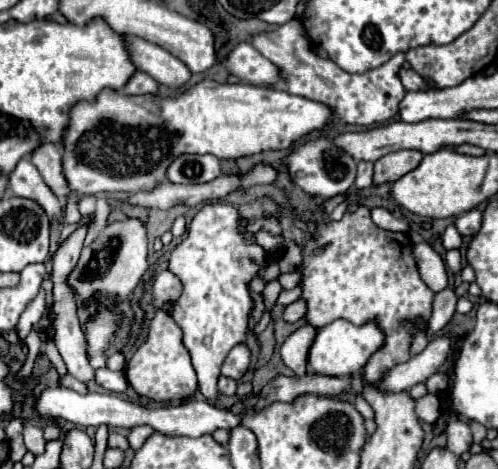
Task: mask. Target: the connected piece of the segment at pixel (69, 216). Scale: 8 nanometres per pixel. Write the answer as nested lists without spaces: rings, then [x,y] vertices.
[[[72,194],[68,198],[68,204],[66,204],[66,222],[68,224],[76,224],[80,222],[80,212],[78,212],[78,194]]]

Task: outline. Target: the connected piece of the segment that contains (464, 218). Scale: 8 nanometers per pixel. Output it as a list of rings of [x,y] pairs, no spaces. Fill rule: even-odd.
[[[470,210],[454,220],[454,226],[458,228],[458,232],[462,236],[474,236],[480,230],[480,224],[482,224],[482,212],[480,210]]]

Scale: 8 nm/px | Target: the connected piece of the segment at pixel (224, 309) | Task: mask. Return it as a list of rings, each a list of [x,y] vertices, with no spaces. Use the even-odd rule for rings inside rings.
[[[206,204],[196,212],[188,224],[184,240],[170,254],[168,268],[184,286],[182,296],[174,304],[172,318],[184,332],[184,346],[188,348],[192,366],[198,374],[198,390],[210,402],[218,396],[216,382],[224,358],[236,344],[246,342],[248,320],[254,310],[250,282],[270,260],[270,252],[252,238],[260,230],[266,230],[272,236],[282,236],[282,226],[274,216],[254,218],[242,226],[240,212],[232,208],[232,204]]]

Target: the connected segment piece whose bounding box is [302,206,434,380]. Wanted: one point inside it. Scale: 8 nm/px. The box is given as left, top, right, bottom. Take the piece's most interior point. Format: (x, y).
(365, 272)

